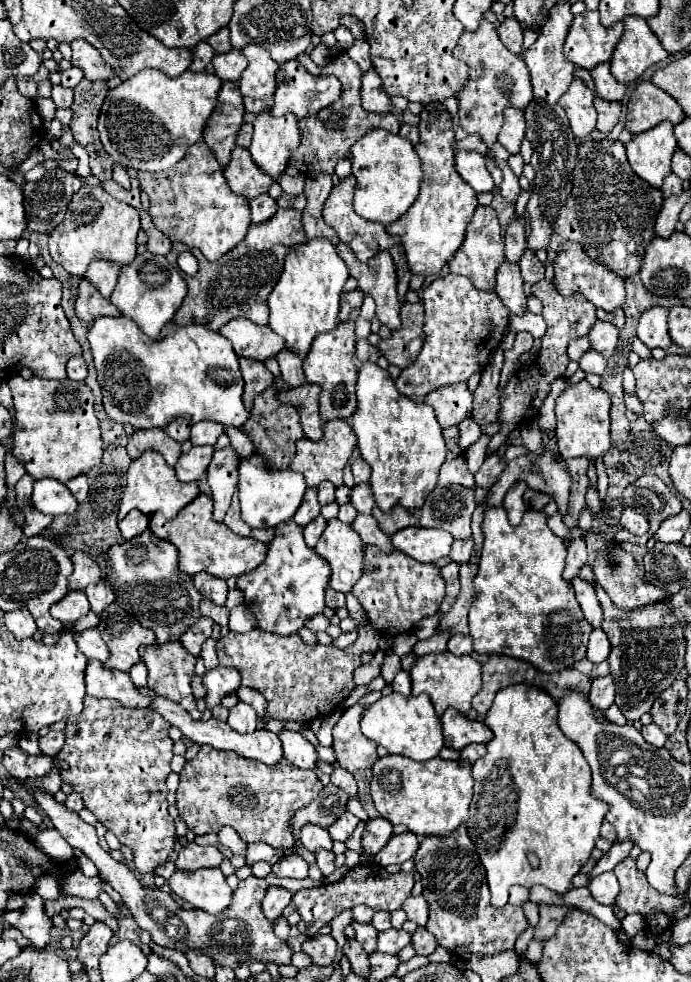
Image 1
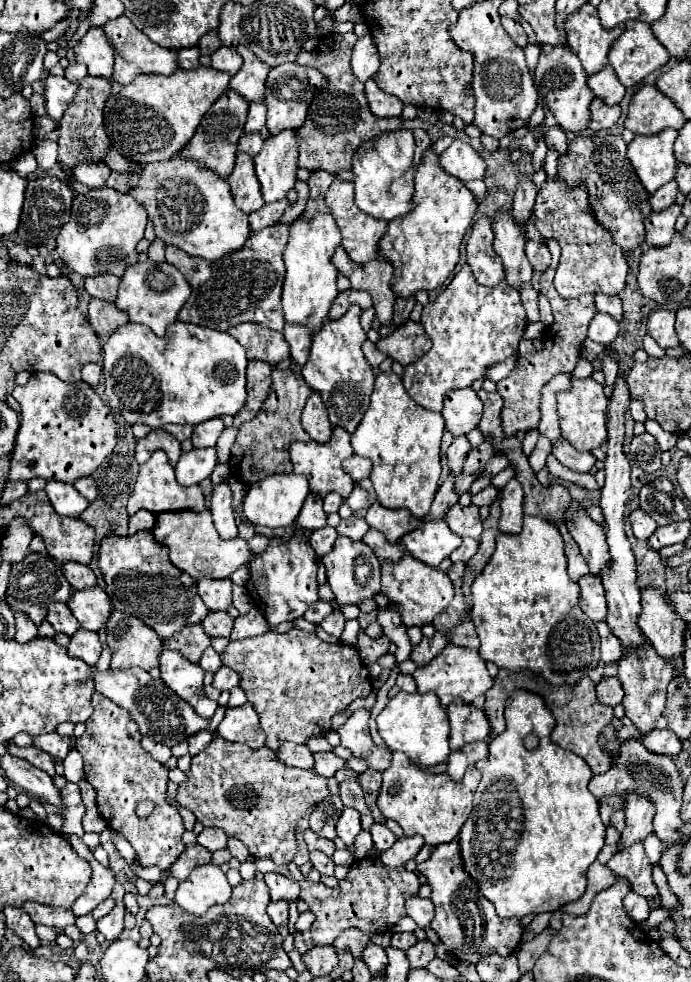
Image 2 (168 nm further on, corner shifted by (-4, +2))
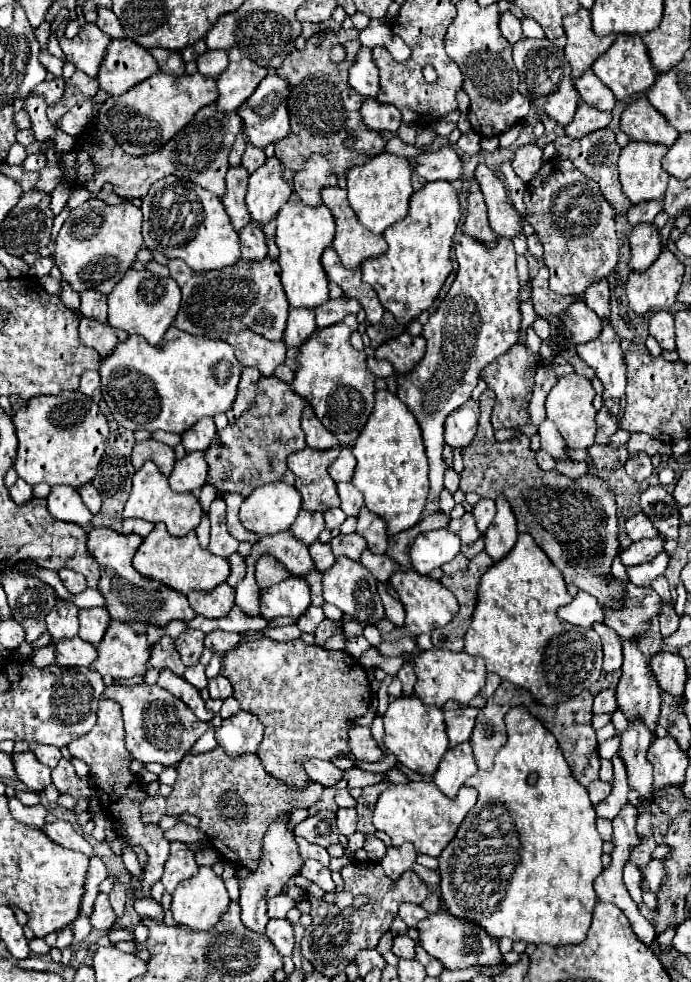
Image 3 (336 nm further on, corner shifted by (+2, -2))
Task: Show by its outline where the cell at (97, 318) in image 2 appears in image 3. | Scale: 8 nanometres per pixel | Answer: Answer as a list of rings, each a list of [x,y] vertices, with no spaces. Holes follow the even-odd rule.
[[[86,317],[80,319],[80,343],[84,347],[96,349],[100,359],[106,359],[118,343],[126,341],[128,333],[120,329],[112,329],[108,323],[96,323]]]

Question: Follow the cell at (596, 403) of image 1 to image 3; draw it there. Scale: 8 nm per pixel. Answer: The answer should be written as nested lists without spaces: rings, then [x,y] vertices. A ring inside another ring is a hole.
[[[570,373],[570,375],[558,377],[556,385],[546,397],[546,417],[556,423],[568,449],[588,449],[594,445],[594,435],[596,435],[596,421],[594,421],[596,409],[592,407],[594,395],[596,393],[590,385],[590,379],[578,373]]]

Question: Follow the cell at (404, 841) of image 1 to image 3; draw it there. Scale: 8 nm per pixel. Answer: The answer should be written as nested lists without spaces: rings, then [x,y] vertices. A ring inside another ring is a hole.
[[[404,843],[404,845],[400,845],[400,847],[390,847],[390,849],[386,851],[384,859],[380,861],[380,865],[384,867],[386,875],[396,881],[404,871],[412,869],[414,861],[416,861],[414,845]]]

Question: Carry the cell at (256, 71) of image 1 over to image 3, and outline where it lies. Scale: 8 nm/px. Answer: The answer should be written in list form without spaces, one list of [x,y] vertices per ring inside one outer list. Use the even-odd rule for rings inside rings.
[[[236,47],[228,51],[228,59],[228,67],[216,77],[216,87],[220,93],[216,109],[224,113],[236,111],[256,91],[258,83],[268,73],[266,67],[260,67],[248,57],[242,57]]]

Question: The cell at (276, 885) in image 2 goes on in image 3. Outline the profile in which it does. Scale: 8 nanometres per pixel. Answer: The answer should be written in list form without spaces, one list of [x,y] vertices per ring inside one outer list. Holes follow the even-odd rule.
[[[278,895],[278,897],[274,897],[274,899],[270,899],[268,901],[268,917],[270,919],[286,919],[286,913],[294,907],[296,903],[290,899],[290,895]]]

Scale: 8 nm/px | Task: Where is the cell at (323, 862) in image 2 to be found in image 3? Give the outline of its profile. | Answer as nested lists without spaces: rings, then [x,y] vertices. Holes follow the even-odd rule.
[[[308,859],[308,861],[304,863],[304,867],[300,869],[300,875],[306,877],[308,881],[316,883],[324,893],[334,893],[334,891],[336,891],[336,885],[334,885],[334,881],[332,881],[332,877],[330,877],[330,869],[324,867],[324,865],[320,865],[318,861]]]

